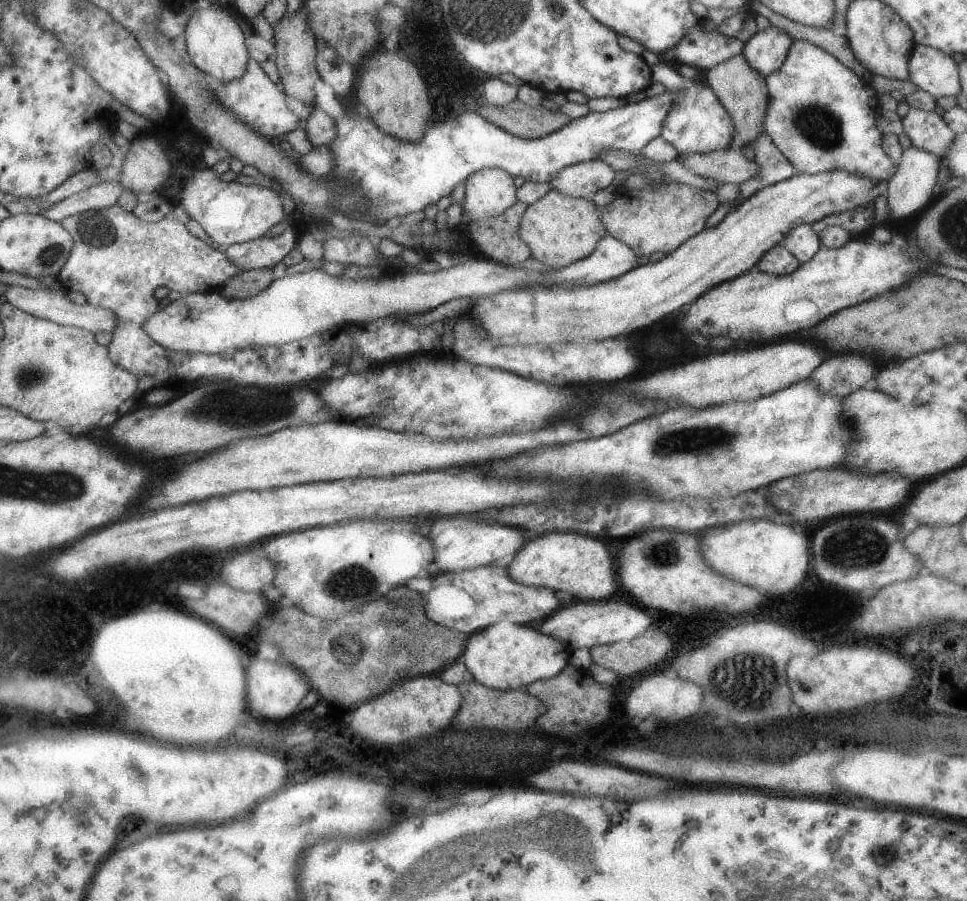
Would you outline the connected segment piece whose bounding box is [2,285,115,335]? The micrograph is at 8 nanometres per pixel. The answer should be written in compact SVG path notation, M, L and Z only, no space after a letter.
M6 285L2 294L7 302L10 302L15 308L19 308L19 310L41 320L45 319L49 322L55 322L55 324L83 328L83 330L87 330L93 335L97 332L111 334L113 328L115 328L115 314L113 312L109 312L105 308L91 306L87 302L81 305L73 304L67 294L63 294L63 292L55 292L55 290L45 290L43 292L43 290L29 290L21 286Z

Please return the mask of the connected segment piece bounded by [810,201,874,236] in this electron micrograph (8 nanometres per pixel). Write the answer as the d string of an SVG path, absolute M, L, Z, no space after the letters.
M870 201L865 207L853 208L847 212L824 216L811 225L811 230L817 234L828 226L838 226L849 232L851 236L867 232L873 228L874 204Z

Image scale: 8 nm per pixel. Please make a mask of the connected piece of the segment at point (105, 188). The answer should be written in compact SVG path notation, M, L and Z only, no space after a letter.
M99 181L86 190L55 202L40 214L47 216L52 221L60 221L69 215L113 206L122 192L123 188L119 182Z

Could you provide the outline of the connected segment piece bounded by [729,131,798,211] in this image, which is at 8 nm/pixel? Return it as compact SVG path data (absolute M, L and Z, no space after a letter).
M765 131L755 139L753 150L753 160L758 166L757 175L738 184L739 196L731 202L730 211L755 191L798 174L795 168L791 166L791 163L769 140Z

